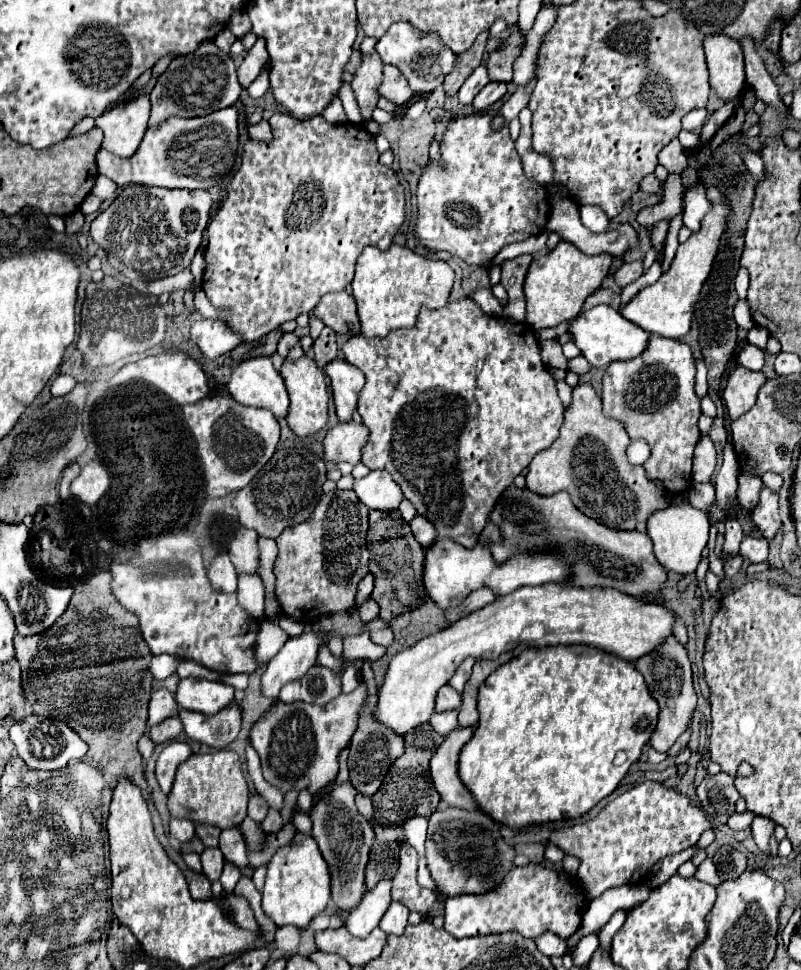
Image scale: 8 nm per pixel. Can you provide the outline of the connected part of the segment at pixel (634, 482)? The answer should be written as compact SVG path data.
M578 384L572 404L564 412L560 436L552 446L532 458L526 474L526 488L540 496L568 492L574 506L588 518L614 530L634 530L636 524L646 522L652 512L668 508L670 500L662 488L648 480L644 466L628 462L628 444L630 436L624 426L602 414L602 400L594 388L590 384Z

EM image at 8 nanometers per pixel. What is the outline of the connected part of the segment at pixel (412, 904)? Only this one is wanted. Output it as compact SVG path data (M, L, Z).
M408 844L400 846L400 868L392 880L392 900L422 916L428 916L436 902L436 892L422 888L416 882L416 852L412 852Z

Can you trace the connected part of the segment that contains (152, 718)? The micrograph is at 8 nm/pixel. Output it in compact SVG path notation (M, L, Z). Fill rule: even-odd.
M160 688L152 694L150 698L150 710L148 710L148 726L156 726L164 722L168 716L178 714L178 704L176 698L170 690Z

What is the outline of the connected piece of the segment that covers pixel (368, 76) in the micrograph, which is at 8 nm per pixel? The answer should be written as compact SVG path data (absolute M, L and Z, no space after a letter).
M374 52L370 56L364 56L362 66L354 74L352 90L354 90L356 102L360 106L364 120L372 120L372 112L378 104L378 98L380 98L378 88L382 84L382 68L384 68L384 62Z

